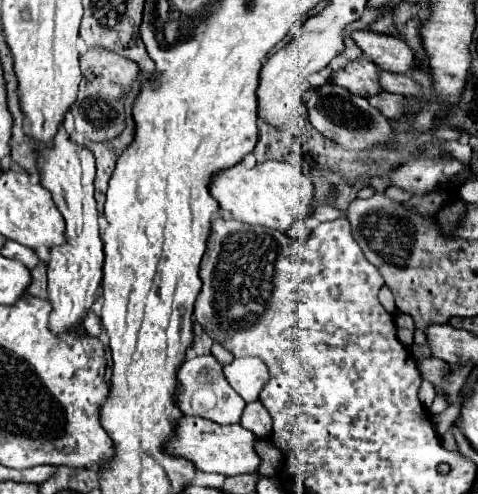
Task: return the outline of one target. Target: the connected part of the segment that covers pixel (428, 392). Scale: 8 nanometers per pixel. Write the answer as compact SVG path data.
M425 380L421 384L421 388L419 388L419 400L429 408L431 402L433 402L433 398L435 398L435 386L429 380Z

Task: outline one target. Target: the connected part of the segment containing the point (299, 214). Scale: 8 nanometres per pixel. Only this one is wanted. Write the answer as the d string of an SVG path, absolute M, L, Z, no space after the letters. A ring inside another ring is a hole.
M269 160L257 164L255 168L237 164L217 174L209 190L221 208L229 210L235 220L245 224L261 224L279 232L289 232L297 220L307 220L313 216L313 184L289 162Z

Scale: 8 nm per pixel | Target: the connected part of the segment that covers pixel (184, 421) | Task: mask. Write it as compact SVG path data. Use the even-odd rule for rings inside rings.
M181 418L175 438L169 442L169 450L177 456L191 460L197 470L201 472L217 472L223 476L237 476L237 474L253 474L259 470L259 454L255 452L257 436L251 430L245 430L241 424L233 426L217 426L207 418Z

